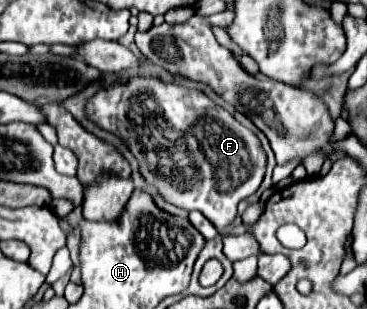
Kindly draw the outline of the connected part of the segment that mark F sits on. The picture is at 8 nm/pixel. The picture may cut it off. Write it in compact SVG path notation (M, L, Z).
M135 76L127 84L115 82L113 86L95 92L95 96L85 104L85 116L101 130L115 134L129 146L131 154L139 162L141 176L153 188L157 188L165 202L187 212L199 210L209 222L213 222L217 230L231 226L237 204L243 198L255 194L263 182L267 156L259 138L241 122L237 122L231 112L215 104L205 92L197 88L169 84L157 76Z

